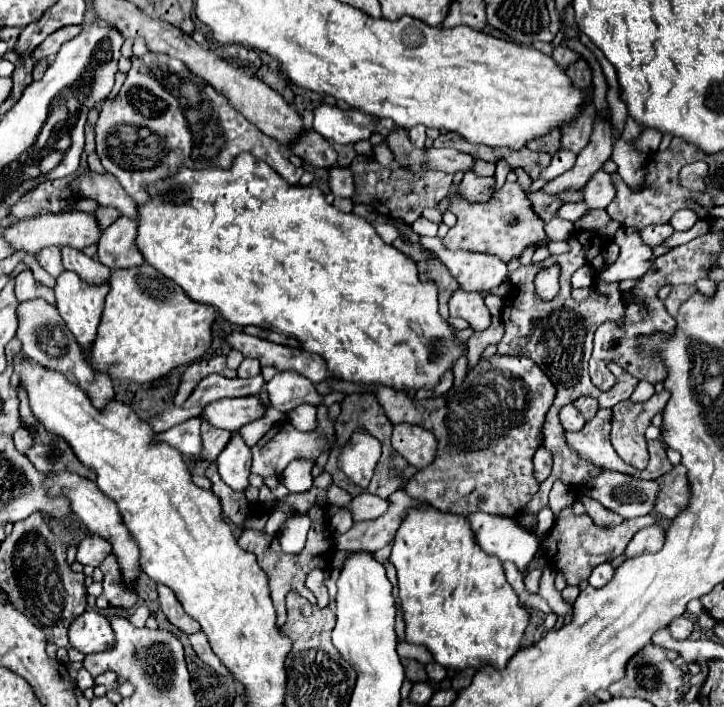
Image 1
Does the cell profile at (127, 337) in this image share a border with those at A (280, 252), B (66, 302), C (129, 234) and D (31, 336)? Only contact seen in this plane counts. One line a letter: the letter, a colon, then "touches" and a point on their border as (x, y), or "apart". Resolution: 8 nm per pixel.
A: touches (181, 287)
B: touches (100, 317)
C: touches (127, 267)
D: touches (95, 368)

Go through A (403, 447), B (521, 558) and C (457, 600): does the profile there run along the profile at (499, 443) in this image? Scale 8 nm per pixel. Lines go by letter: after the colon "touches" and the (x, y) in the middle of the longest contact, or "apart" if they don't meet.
A: touches (425, 429)
B: touches (489, 513)
C: touches (447, 512)

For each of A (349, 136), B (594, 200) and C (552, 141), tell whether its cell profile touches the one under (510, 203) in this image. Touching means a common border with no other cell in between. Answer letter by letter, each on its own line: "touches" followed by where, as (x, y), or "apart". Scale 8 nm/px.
A: apart
B: apart
C: apart

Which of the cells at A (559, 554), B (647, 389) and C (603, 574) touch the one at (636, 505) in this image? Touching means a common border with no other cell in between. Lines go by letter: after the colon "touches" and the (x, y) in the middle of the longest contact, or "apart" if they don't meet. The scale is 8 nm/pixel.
A: touches (637, 516)
B: apart
C: apart

